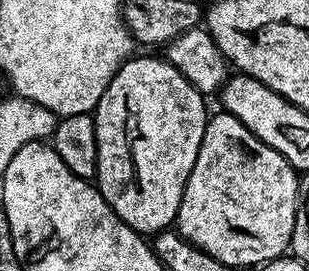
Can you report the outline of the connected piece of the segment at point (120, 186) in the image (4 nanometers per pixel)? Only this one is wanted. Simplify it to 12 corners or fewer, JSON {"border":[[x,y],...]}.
{"border":[[164,56],[91,116],[97,190],[136,233],[176,222],[207,120]]}

